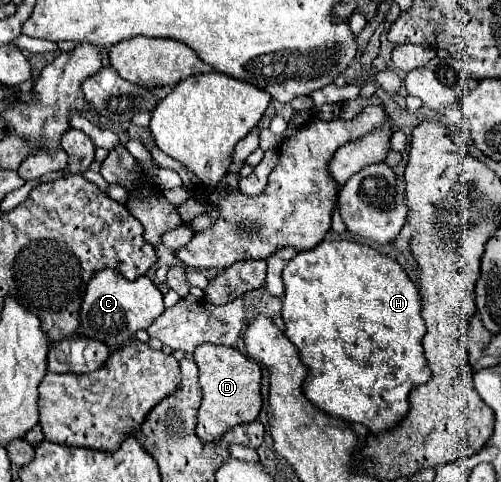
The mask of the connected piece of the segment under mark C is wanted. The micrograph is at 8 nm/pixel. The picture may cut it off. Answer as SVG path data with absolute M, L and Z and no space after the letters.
M103 268L91 278L91 282L87 286L83 306L81 306L79 332L87 338L95 338L95 340L103 342L109 350L115 350L115 348L121 348L123 344L127 344L135 336L137 330L149 328L163 310L165 310L163 294L147 276L141 276L133 282L129 282L117 270Z

